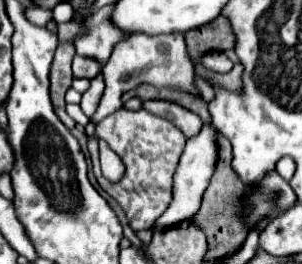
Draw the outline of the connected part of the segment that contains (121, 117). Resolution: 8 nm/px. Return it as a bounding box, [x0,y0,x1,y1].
[87,109,185,233]

